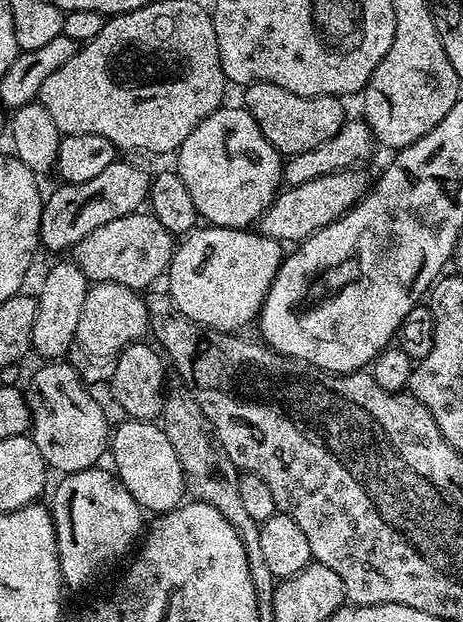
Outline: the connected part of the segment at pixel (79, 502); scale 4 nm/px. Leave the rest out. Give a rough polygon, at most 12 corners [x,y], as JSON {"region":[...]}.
{"region":[[116,473],[66,474],[51,513],[61,581],[87,585],[143,534]]}

